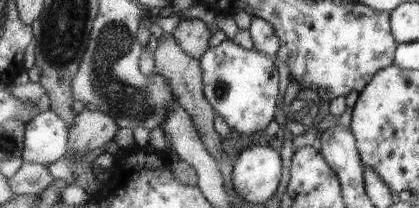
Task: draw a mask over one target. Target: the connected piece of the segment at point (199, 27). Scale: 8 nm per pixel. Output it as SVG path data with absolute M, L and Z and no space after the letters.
M199 19L183 21L172 33L178 45L198 61L210 47L208 41L213 35L208 30L208 23Z

